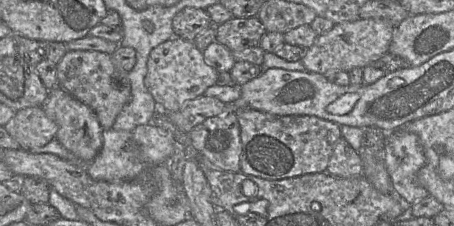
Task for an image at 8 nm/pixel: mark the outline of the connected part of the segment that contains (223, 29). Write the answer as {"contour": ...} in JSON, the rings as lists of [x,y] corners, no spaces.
{"contour":[[[257,16],[249,18],[233,17],[216,26],[216,42],[230,51],[240,51],[258,46],[266,29]]]}

